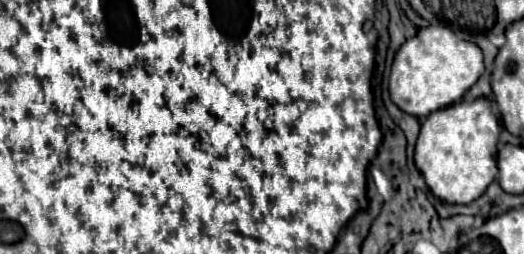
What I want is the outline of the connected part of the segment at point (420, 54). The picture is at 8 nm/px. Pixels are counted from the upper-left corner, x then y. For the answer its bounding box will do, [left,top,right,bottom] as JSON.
[390,25,482,119]

